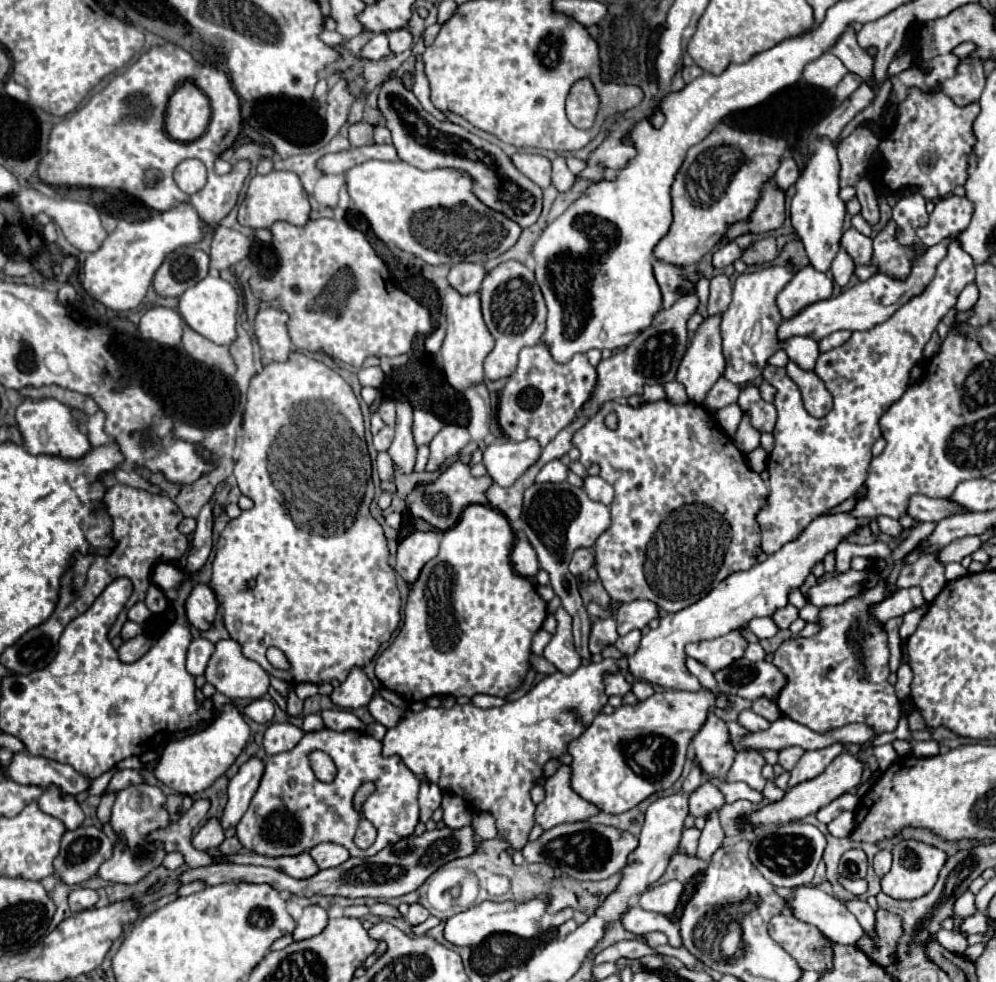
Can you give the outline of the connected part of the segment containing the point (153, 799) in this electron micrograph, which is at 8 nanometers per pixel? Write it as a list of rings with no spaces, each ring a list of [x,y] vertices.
[[[142,783],[142,785],[132,785],[118,791],[114,807],[112,807],[110,825],[120,839],[114,843],[112,857],[100,865],[98,877],[111,883],[138,883],[150,871],[158,869],[162,865],[166,851],[164,847],[160,847],[160,843],[152,843],[148,837],[154,831],[168,827],[168,823],[170,823],[170,813],[166,809],[166,795],[162,793],[160,787]]]

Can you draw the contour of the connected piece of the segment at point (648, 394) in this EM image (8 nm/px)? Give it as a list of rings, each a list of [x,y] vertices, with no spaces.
[[[646,385],[642,397],[644,397],[644,401],[660,401],[666,397],[664,387],[662,385]]]

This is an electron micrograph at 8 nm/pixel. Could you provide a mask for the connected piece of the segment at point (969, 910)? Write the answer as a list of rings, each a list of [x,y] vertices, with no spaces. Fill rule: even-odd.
[[[966,891],[964,895],[960,895],[958,899],[956,899],[956,903],[954,903],[954,911],[956,911],[956,915],[960,915],[960,917],[970,917],[970,915],[976,915],[978,911],[976,911],[976,903],[974,903],[974,895],[970,893],[970,891]]]

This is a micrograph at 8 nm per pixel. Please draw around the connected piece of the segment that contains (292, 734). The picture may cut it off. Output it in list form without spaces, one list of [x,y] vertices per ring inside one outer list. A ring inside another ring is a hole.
[[[272,723],[264,733],[264,749],[268,755],[278,755],[296,747],[302,737],[304,731],[292,723]]]

